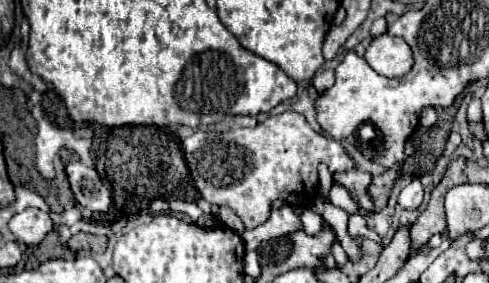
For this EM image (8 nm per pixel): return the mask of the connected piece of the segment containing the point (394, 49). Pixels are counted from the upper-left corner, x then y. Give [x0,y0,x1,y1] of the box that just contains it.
[364,34,414,78]

